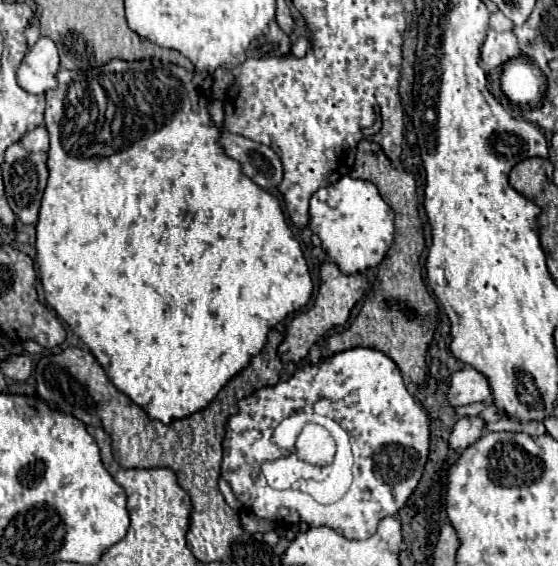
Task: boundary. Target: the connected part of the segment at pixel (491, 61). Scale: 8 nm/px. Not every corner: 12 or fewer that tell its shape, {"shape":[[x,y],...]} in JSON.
{"shape":[[487,31],[481,47],[485,69],[519,57],[513,31]]}

